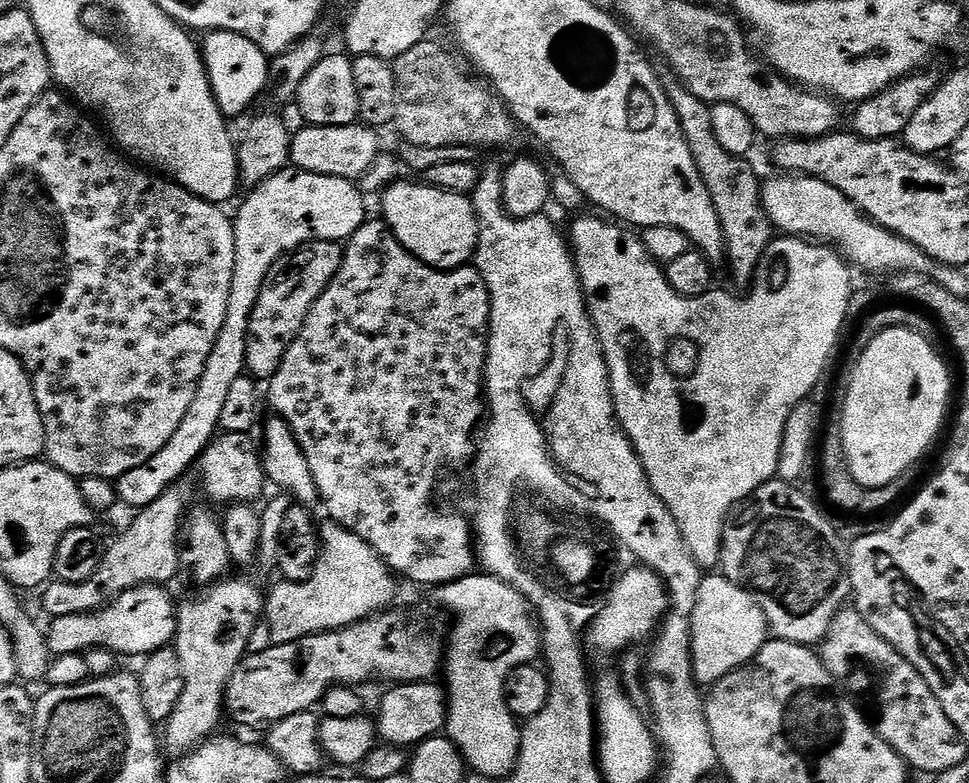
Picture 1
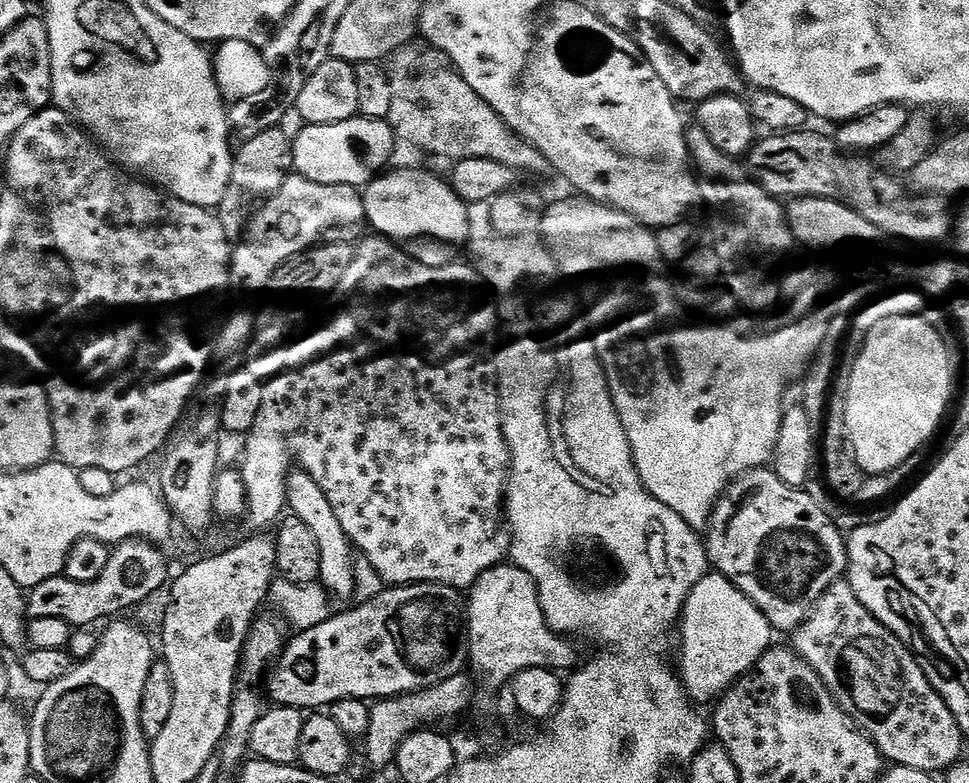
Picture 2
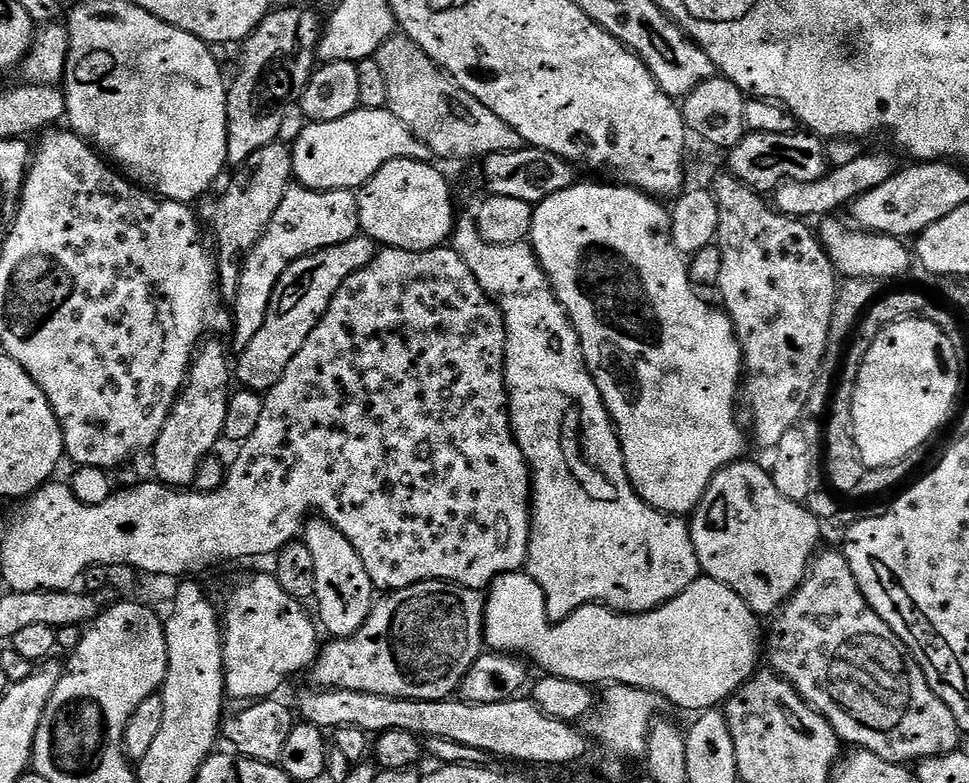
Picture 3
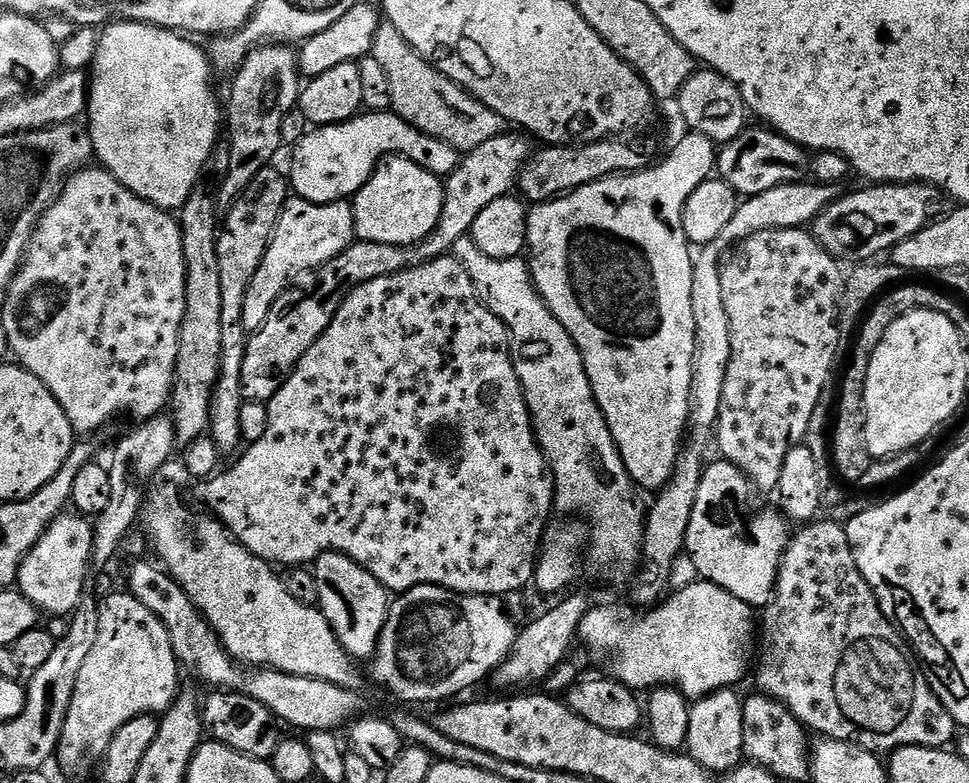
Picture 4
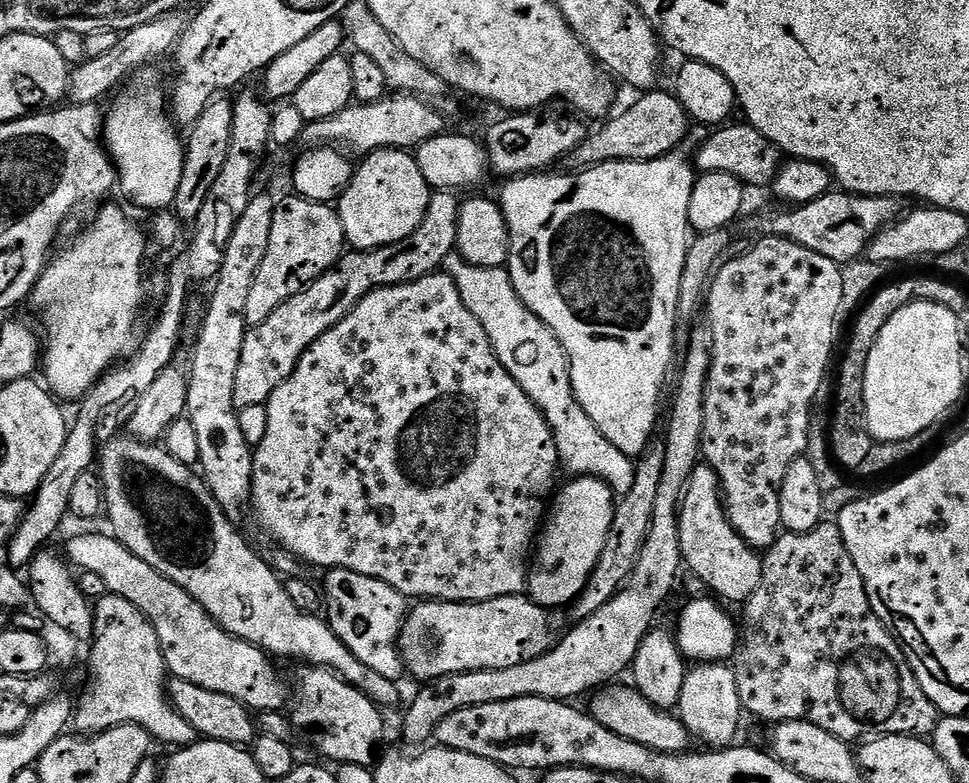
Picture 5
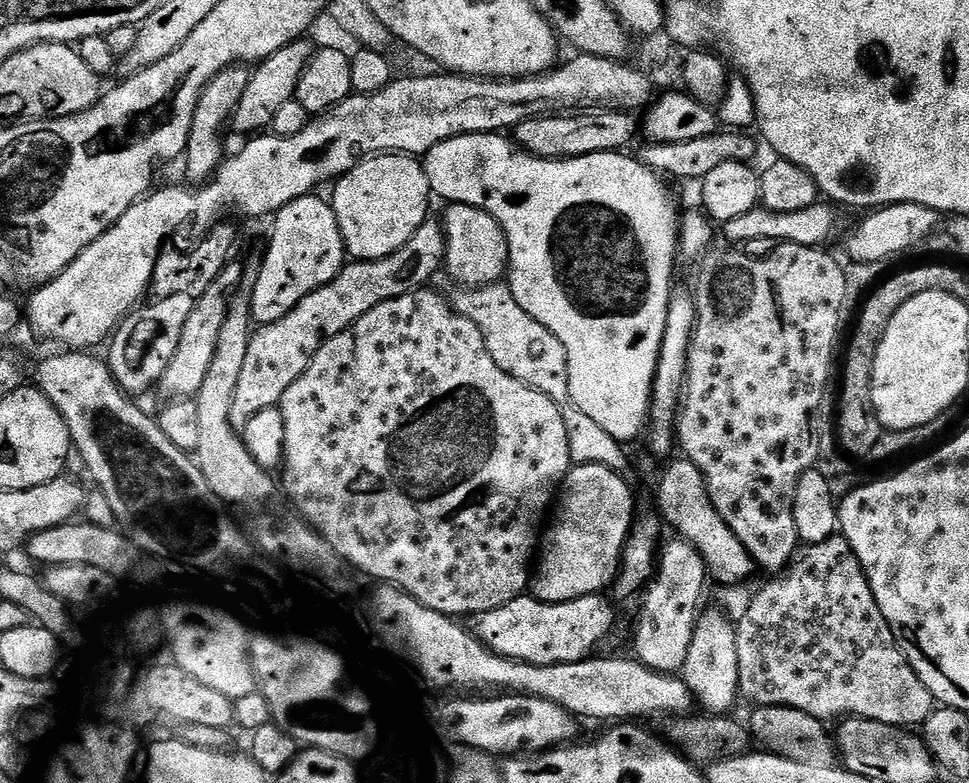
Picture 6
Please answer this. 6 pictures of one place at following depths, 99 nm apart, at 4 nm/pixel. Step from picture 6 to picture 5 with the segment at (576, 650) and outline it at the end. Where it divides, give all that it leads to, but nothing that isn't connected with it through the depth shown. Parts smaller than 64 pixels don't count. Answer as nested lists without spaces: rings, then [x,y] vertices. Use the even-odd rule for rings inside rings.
[[[524,594],[473,604],[459,604],[449,600],[421,600],[411,605],[408,615],[404,617],[404,625],[400,628],[400,659],[404,662],[407,675],[412,675],[419,682],[437,680],[450,674],[518,666],[522,662],[545,656],[557,643],[558,636],[552,633],[552,620],[548,616],[551,616],[549,609],[541,608]]]

